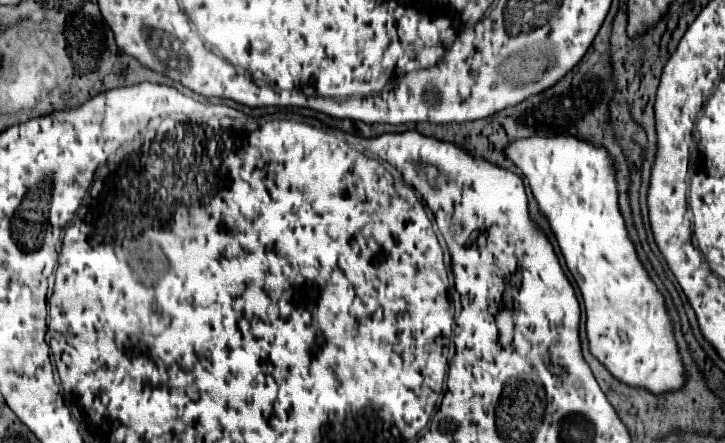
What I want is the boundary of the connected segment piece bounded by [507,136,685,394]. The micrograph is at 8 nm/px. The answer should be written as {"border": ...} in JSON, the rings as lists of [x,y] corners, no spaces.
{"border":[[[533,136],[531,140],[517,140],[515,144],[511,144],[511,148],[507,148],[507,158],[511,158],[527,178],[539,210],[551,224],[551,230],[565,256],[567,268],[583,294],[587,308],[589,348],[591,352],[595,352],[597,360],[617,380],[629,386],[641,386],[653,390],[655,394],[681,388],[685,382],[683,364],[677,354],[671,320],[665,310],[663,296],[647,276],[631,240],[627,238],[627,230],[617,204],[615,174],[607,152],[603,148],[593,148],[591,144],[581,142],[573,136]]]}

